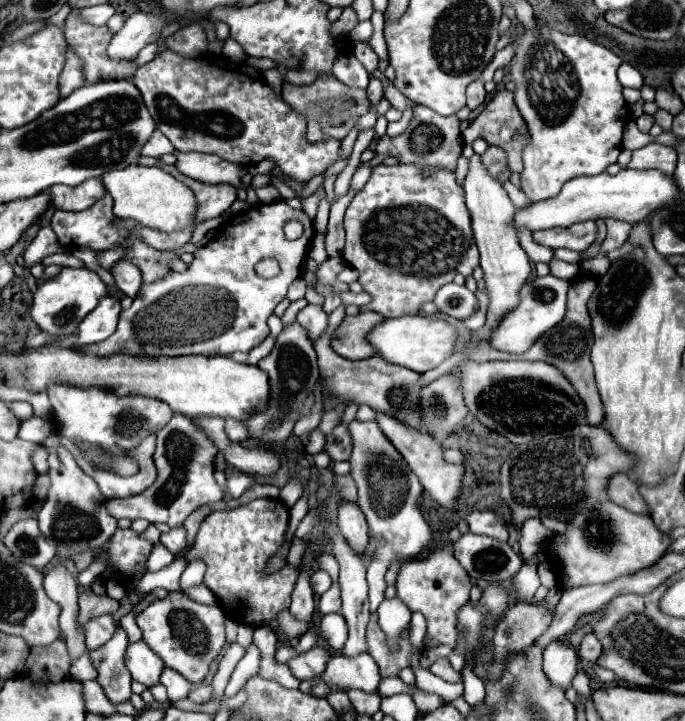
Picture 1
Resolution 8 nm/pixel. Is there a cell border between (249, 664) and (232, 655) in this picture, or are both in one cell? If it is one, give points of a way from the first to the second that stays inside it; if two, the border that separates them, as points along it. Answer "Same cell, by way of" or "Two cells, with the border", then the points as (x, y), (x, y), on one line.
Two cells, with the border (224, 695), (223, 693), (232, 673), (243, 658), (243, 655), (247, 653), (247, 647)

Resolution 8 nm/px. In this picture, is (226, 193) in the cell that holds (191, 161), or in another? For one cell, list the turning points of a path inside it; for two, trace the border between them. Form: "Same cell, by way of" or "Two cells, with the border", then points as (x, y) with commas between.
Two cells, with the border (175, 166), (182, 174), (194, 180), (208, 184), (232, 184), (232, 186), (239, 188)

